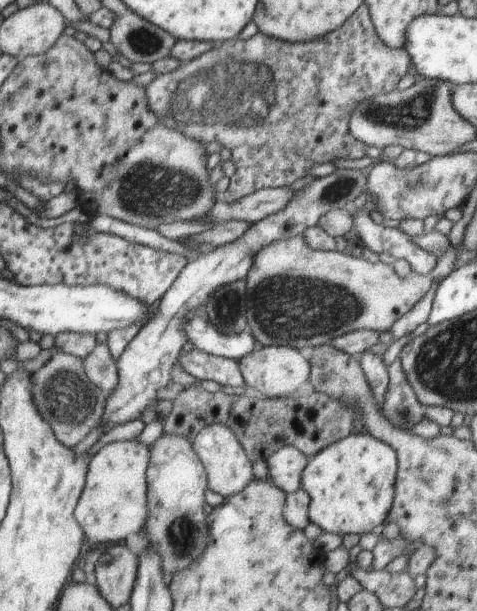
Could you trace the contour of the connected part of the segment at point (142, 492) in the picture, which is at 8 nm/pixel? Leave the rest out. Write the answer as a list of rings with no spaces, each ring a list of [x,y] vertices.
[[[137,440],[113,441],[98,450],[89,461],[86,485],[78,502],[75,516],[85,530],[85,537],[96,543],[120,543],[130,535],[140,533],[149,519],[148,469],[151,462],[150,446]]]

